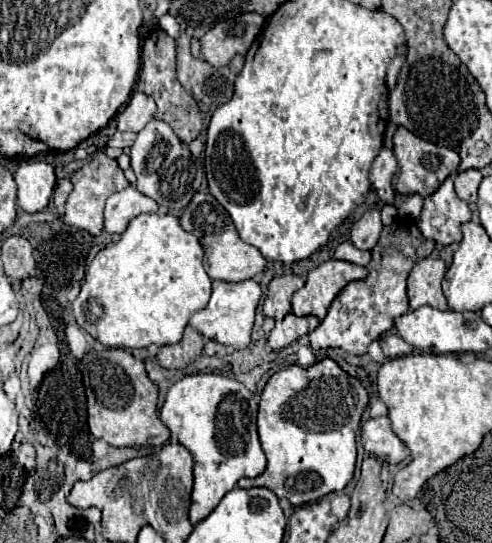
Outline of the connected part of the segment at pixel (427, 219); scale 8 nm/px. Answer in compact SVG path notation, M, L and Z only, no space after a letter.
M447 177L443 185L425 199L417 227L425 237L445 247L461 241L461 225L467 221L471 221L469 203L457 197L453 181Z

